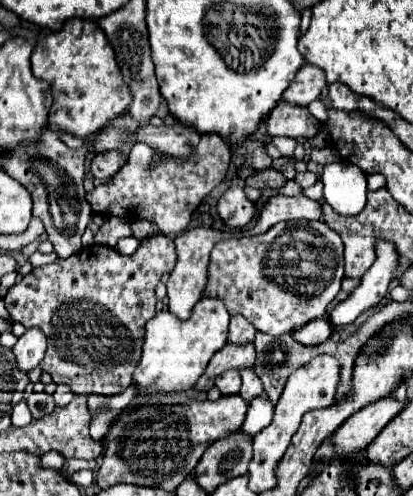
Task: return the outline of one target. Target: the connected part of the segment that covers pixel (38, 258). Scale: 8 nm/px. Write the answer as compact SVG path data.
M35 251L31 257L29 257L29 263L33 265L33 267L43 267L43 265L49 265L49 263L53 263L57 259L57 255L55 253L49 253L49 255L43 255L43 253L39 253L39 251Z

